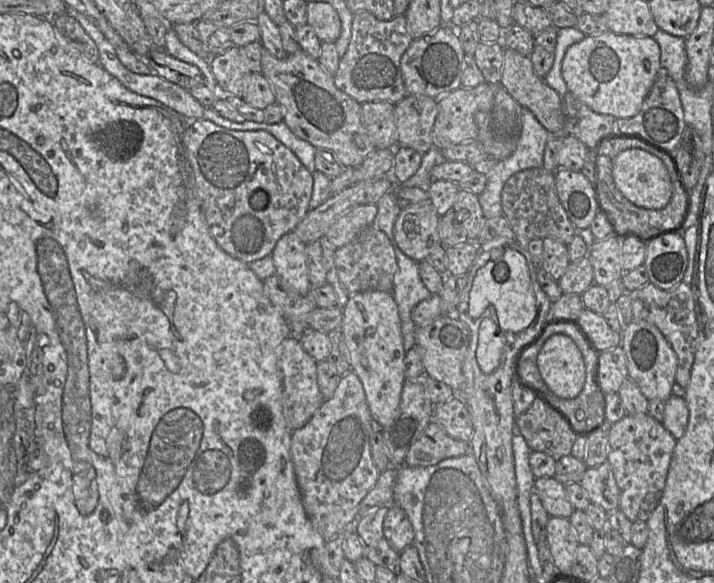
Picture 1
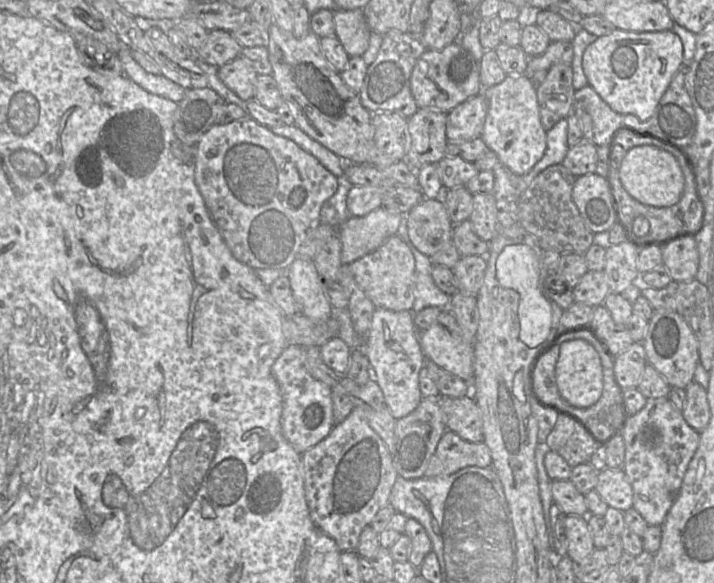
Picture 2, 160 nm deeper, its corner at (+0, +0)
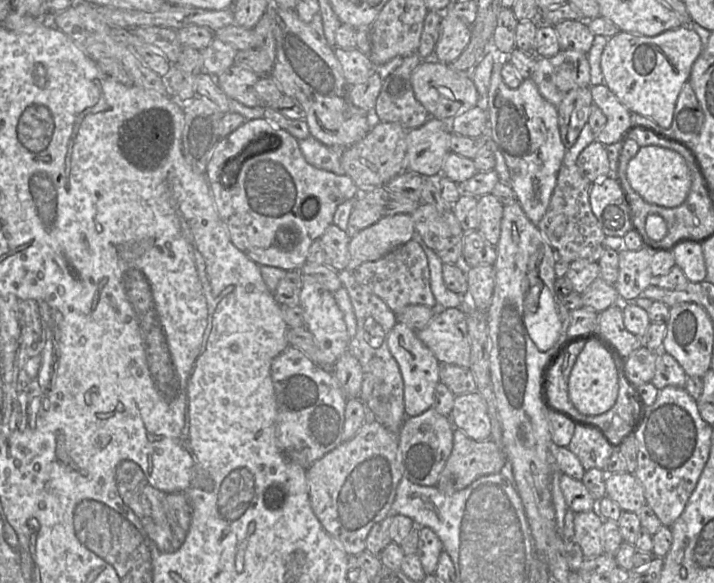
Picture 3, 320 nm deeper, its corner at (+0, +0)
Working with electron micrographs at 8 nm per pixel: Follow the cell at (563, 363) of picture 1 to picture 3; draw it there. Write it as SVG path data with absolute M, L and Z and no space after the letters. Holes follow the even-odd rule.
M588 343L579 355L568 381L569 396L576 409L587 416L602 414L611 409L619 392L619 375L614 357L597 344Z

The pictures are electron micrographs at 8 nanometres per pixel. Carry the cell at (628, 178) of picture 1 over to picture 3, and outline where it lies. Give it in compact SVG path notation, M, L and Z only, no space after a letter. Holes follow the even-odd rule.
M661 146L641 147L627 165L626 178L646 202L665 208L680 206L691 188L690 169L685 159L677 151Z

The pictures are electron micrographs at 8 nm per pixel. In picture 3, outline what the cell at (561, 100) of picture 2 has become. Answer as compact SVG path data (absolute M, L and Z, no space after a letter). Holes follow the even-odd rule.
M590 88L569 91L556 107L561 139L567 149L572 147L587 125L593 105Z

